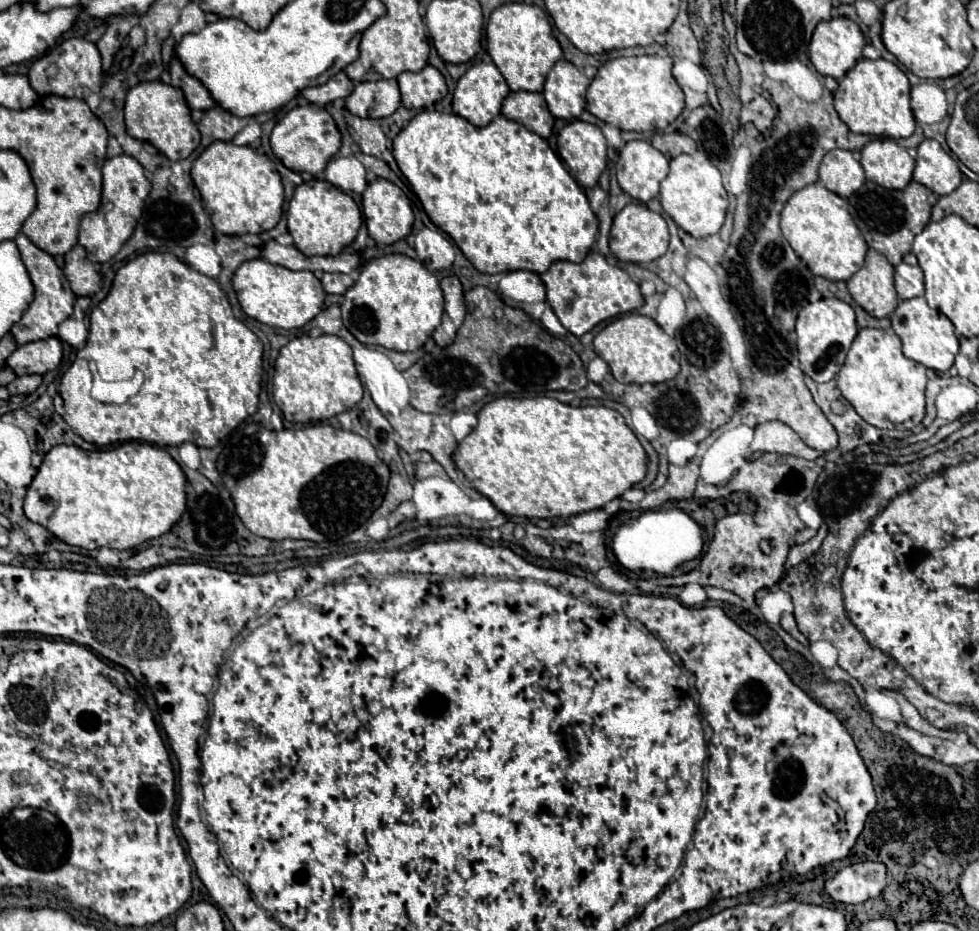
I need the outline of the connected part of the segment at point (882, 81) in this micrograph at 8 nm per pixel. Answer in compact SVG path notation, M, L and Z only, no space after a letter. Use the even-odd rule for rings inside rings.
M859 59L857 65L839 79L839 89L835 91L835 109L839 117L847 123L853 133L901 139L915 131L915 117L909 105L909 79L891 61L885 59Z

